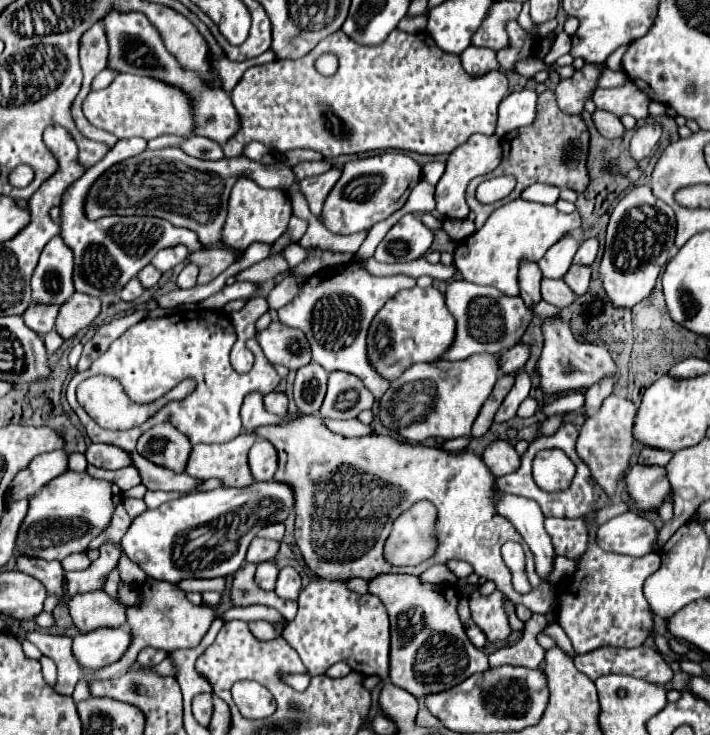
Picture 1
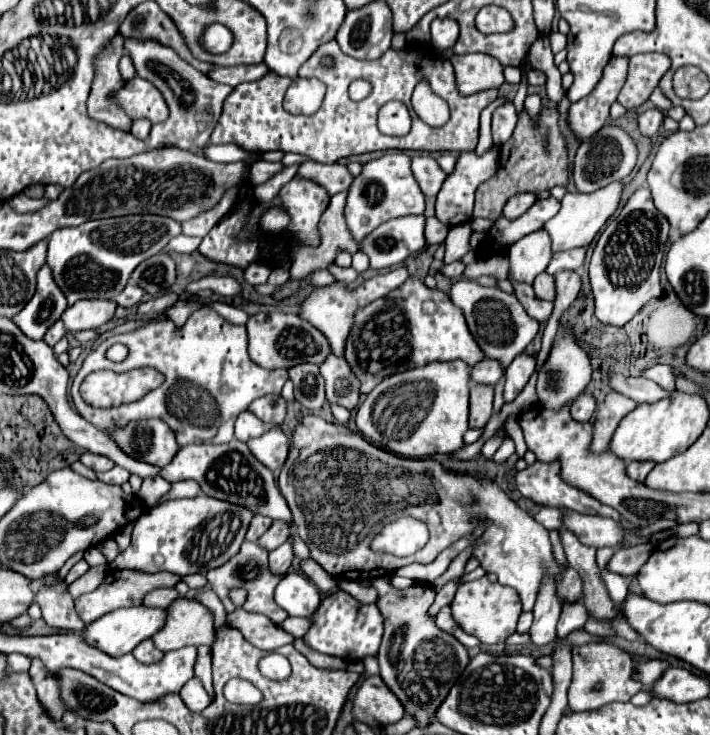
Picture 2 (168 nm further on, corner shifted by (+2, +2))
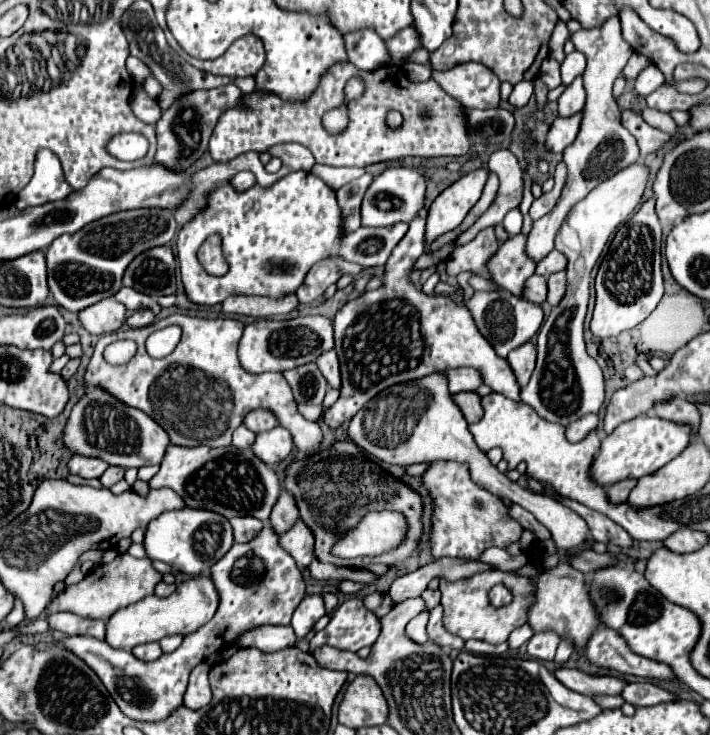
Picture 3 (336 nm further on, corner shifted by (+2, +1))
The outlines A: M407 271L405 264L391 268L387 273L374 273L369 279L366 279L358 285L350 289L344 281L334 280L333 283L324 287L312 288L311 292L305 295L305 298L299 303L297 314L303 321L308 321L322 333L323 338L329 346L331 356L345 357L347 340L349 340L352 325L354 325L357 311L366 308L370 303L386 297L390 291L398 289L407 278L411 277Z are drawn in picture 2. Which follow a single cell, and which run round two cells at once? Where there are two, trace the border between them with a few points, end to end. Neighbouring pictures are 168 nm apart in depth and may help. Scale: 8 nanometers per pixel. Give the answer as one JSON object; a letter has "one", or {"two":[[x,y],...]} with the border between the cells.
{"A":"one"}

